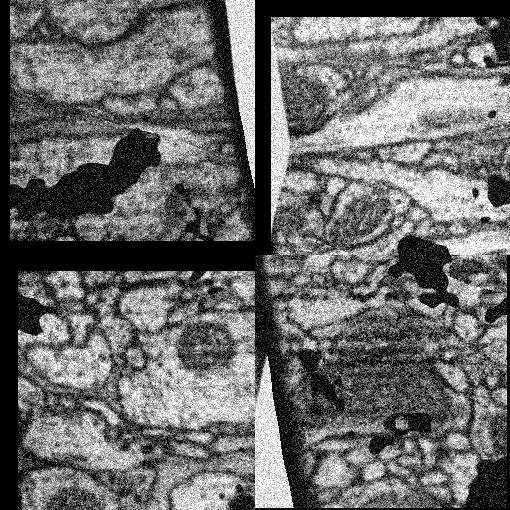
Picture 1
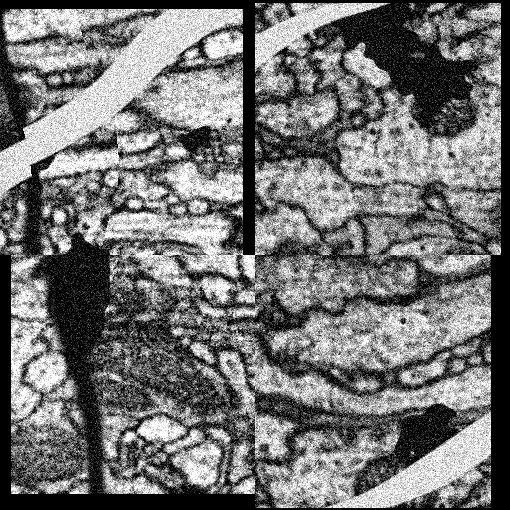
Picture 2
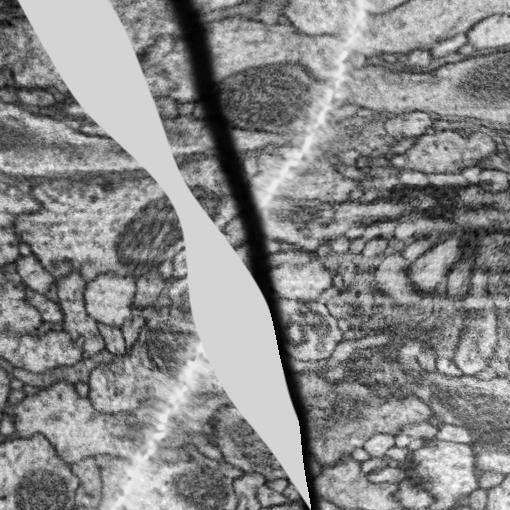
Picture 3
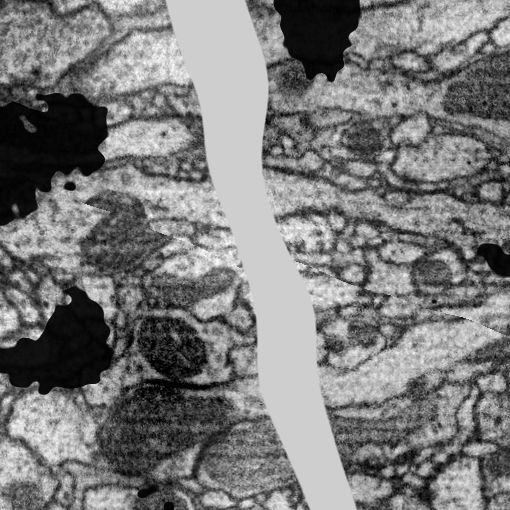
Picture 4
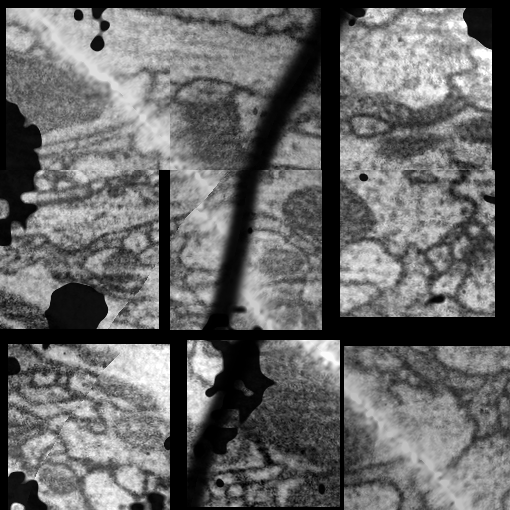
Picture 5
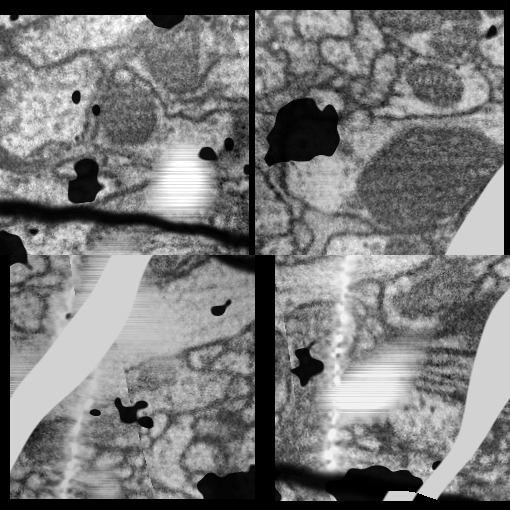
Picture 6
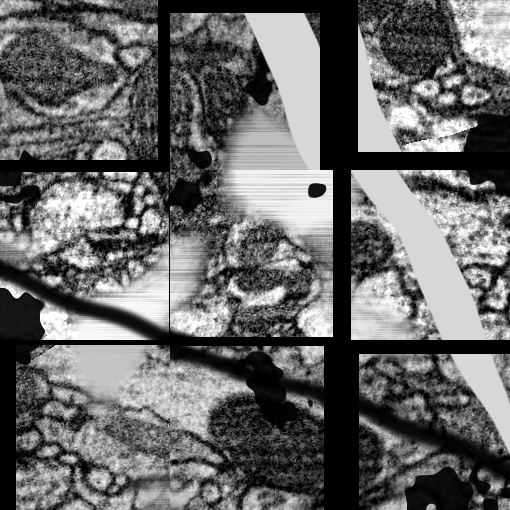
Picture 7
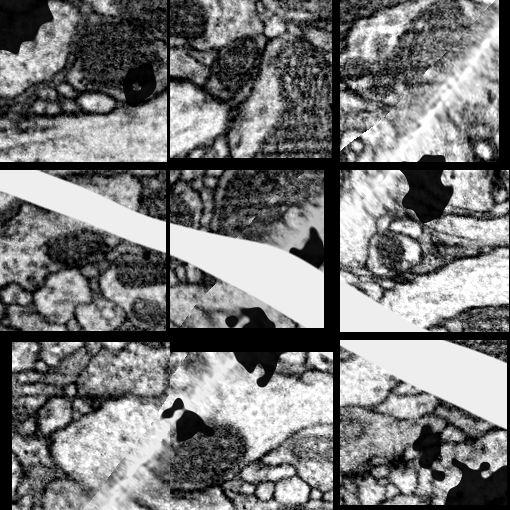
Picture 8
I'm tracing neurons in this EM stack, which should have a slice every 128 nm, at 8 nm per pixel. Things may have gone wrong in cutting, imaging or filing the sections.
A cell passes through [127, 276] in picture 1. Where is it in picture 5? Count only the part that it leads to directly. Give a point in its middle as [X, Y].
[405, 200]

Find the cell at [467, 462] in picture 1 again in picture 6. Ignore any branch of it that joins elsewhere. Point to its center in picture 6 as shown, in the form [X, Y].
[161, 464]

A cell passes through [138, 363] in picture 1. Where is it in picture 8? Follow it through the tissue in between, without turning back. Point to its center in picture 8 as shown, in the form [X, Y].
[98, 319]

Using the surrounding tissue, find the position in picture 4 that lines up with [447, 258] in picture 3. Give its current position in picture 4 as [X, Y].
[462, 259]

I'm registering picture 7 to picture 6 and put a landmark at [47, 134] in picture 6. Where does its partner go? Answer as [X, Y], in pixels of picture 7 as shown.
[491, 59]

